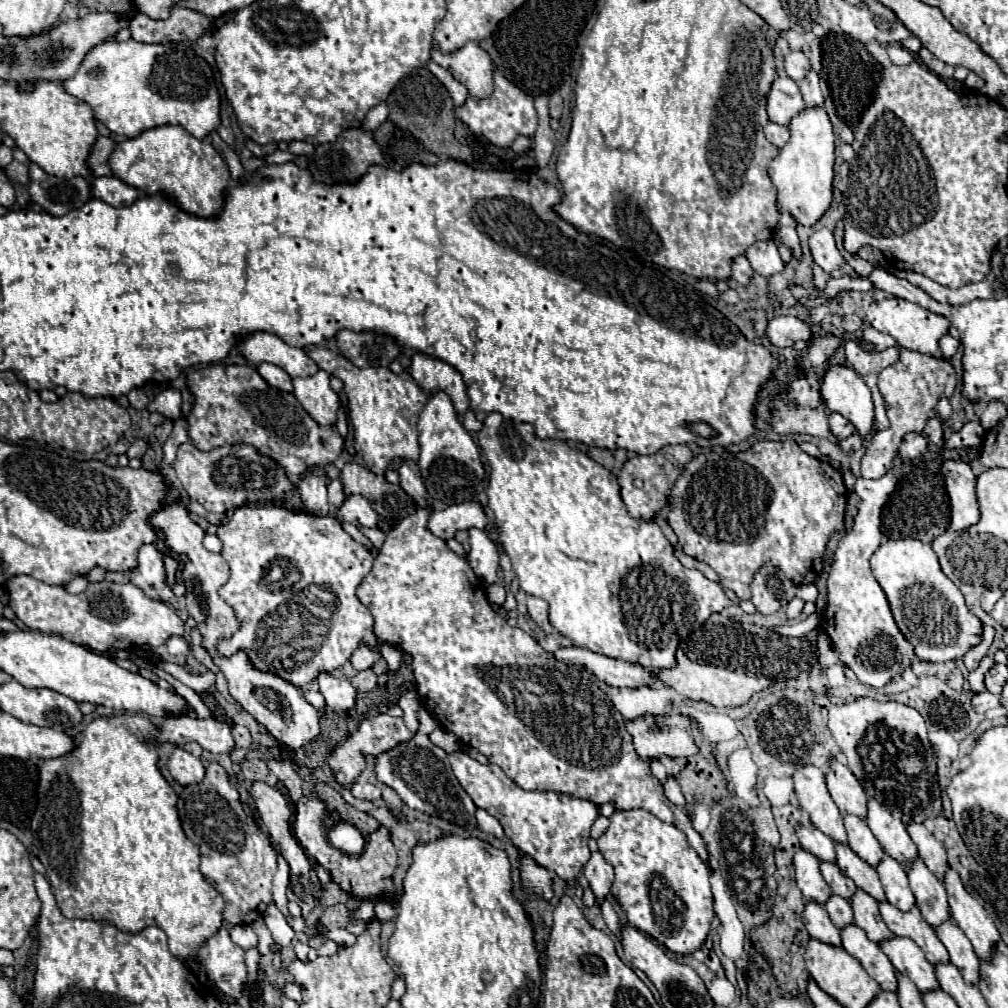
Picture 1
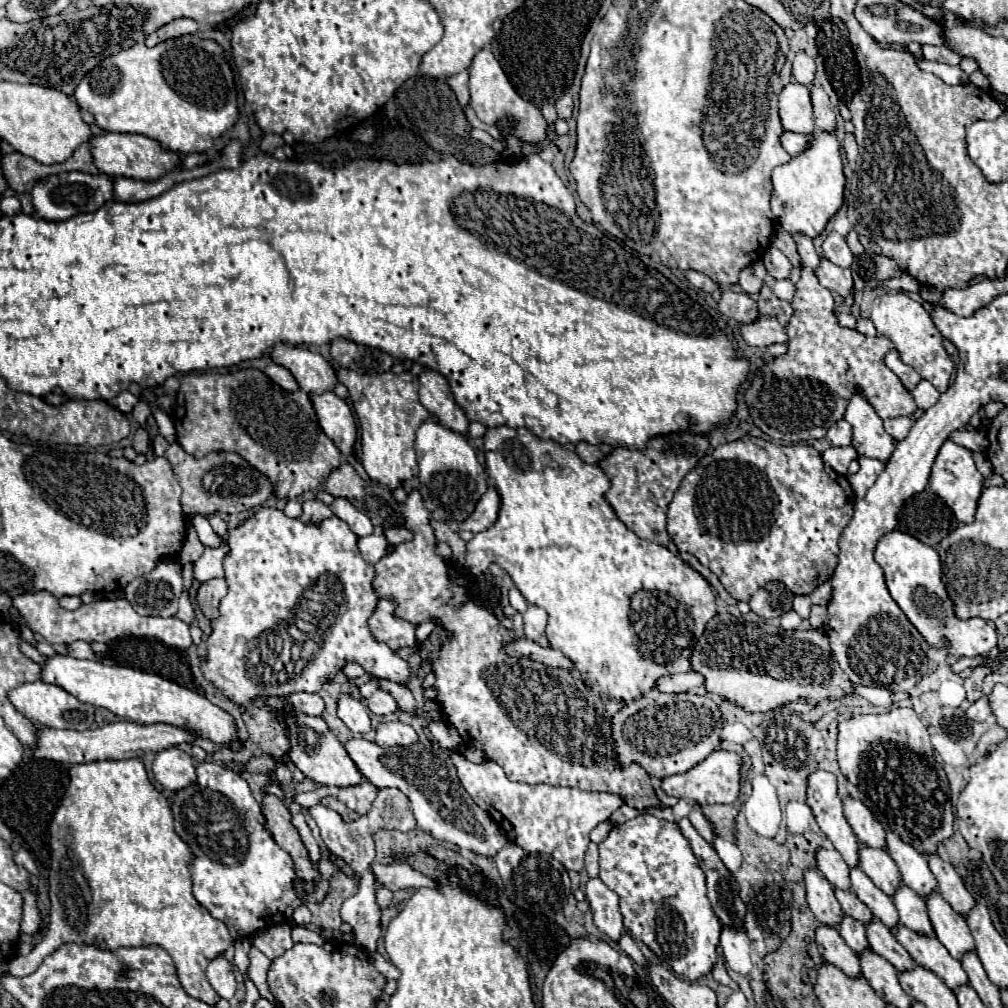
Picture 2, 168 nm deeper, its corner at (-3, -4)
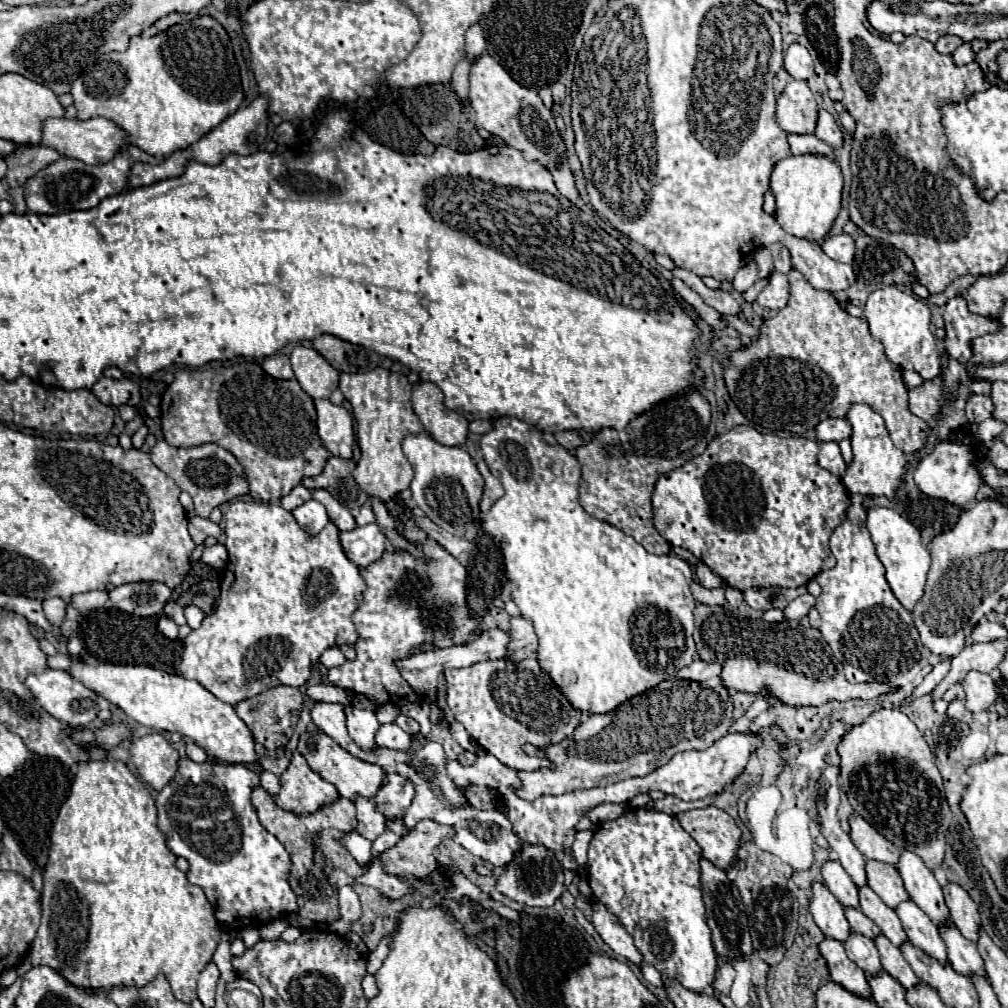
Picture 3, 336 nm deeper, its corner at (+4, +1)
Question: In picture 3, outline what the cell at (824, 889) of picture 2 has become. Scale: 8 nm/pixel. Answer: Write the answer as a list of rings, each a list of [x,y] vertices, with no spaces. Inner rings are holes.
[[[812,882],[810,914],[814,916],[814,922],[824,932],[826,938],[844,942],[846,936],[850,934],[850,926],[844,916],[842,904],[834,898],[834,894],[822,882]]]

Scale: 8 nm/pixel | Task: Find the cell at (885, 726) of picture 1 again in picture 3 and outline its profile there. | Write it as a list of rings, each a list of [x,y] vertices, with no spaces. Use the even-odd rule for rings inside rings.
[[[880,708],[872,712],[862,724],[846,730],[838,744],[840,756],[840,786],[844,788],[854,812],[858,812],[866,822],[874,824],[882,836],[886,836],[894,846],[906,848],[920,858],[928,868],[942,864],[946,848],[946,830],[950,826],[950,808],[944,796],[944,784],[940,770],[936,768],[934,754],[930,752],[922,732],[916,724],[898,708]]]

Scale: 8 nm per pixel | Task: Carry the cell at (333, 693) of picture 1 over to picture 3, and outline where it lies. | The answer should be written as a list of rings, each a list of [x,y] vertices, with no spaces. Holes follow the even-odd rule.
[[[348,704],[344,708],[346,712],[346,726],[350,736],[354,738],[354,742],[364,748],[366,752],[374,752],[376,744],[374,744],[374,734],[380,726],[380,722],[376,720],[374,712],[366,712],[362,708],[356,708],[352,704]]]

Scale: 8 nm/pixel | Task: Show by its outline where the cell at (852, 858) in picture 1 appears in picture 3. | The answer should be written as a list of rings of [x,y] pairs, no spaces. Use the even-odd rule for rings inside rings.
[[[870,886],[858,888],[858,894],[860,894],[860,910],[866,912],[866,916],[870,916],[870,920],[876,922],[876,926],[894,946],[900,946],[902,940],[906,940],[906,934],[902,930],[896,912],[890,906],[886,906]]]

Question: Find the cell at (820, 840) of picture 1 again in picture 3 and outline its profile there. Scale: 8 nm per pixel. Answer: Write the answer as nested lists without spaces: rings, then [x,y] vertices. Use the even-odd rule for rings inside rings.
[[[826,860],[822,864],[822,876],[824,876],[824,884],[838,898],[840,904],[858,908],[858,886],[850,880],[850,876],[844,872],[840,862]]]

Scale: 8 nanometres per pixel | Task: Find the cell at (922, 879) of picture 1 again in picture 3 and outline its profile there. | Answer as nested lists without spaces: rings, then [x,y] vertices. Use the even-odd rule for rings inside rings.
[[[952,922],[940,924],[938,930],[948,948],[948,962],[952,964],[956,972],[962,972],[964,976],[970,976],[970,972],[978,972],[982,976],[986,974],[982,968],[982,958],[978,956],[974,942],[964,938],[962,932]]]

